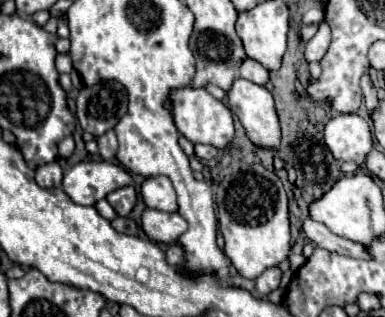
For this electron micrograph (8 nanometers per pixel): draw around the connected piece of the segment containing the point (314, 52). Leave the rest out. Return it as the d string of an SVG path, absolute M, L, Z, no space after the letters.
M320 23L318 27L318 33L306 43L306 49L304 49L304 57L308 63L316 63L324 57L326 49L330 45L330 27L326 23Z

